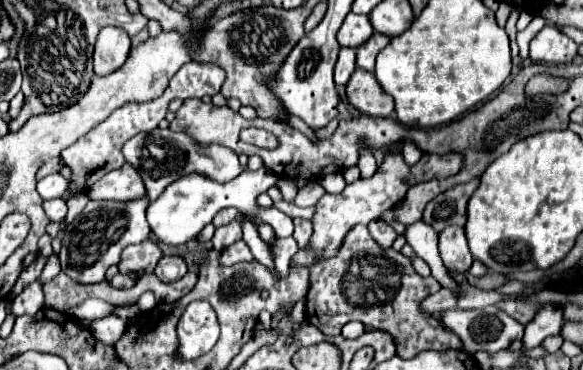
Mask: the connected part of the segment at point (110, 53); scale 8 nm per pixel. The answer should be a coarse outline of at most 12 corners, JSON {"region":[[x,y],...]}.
{"region":[[104,27],[94,47],[94,73],[110,75],[130,53],[120,27]]}

